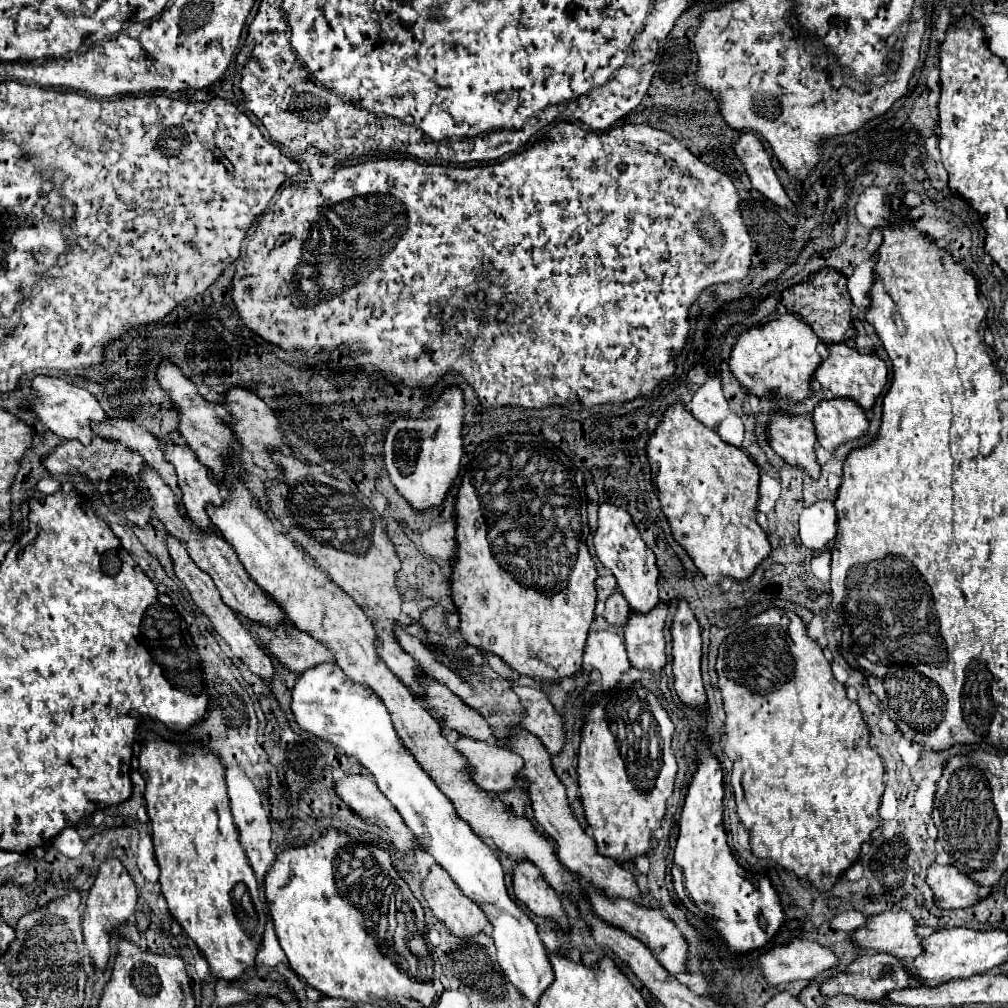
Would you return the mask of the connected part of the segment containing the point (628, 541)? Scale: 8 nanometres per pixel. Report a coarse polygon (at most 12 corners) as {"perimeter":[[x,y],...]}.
{"perimeter":[[598,509],[594,549],[634,611],[658,601],[656,557],[632,517]]}

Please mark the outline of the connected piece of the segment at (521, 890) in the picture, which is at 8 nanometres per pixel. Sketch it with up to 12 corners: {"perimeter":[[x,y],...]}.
{"perimeter":[[516,861],[514,895],[568,931],[558,893],[532,861]]}

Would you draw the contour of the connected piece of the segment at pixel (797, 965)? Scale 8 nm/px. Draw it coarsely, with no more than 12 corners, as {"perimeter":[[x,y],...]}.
{"perimeter":[[794,939],[760,955],[770,985],[812,981],[836,953]]}

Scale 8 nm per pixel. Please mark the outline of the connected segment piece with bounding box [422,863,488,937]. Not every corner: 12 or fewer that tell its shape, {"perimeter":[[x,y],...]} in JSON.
{"perimeter":[[436,863],[422,881],[432,913],[456,937],[488,925]]}

